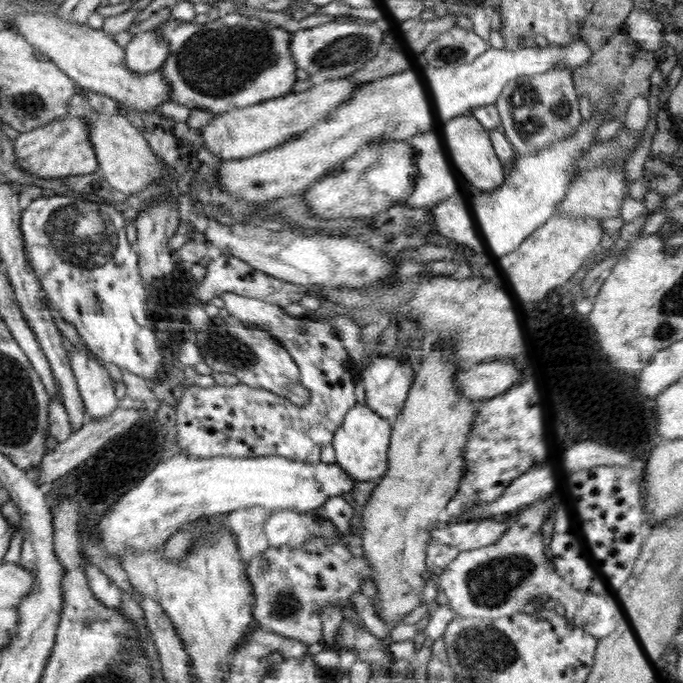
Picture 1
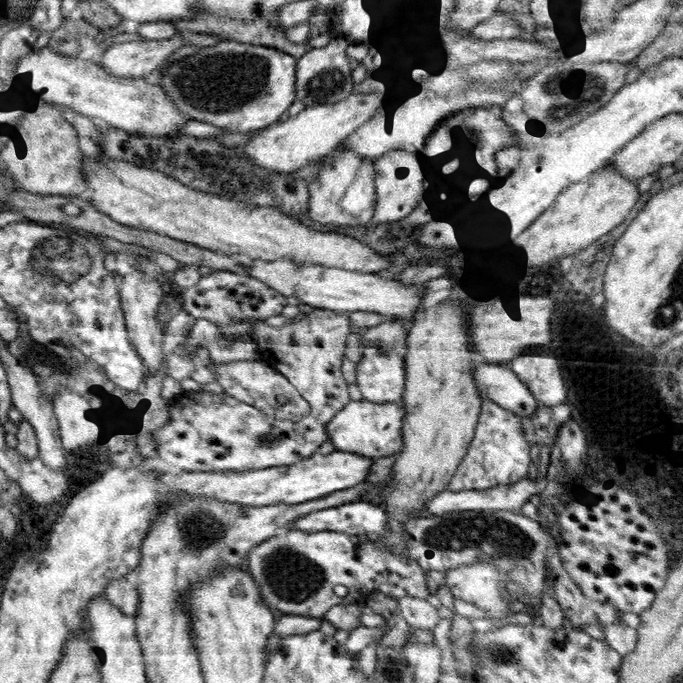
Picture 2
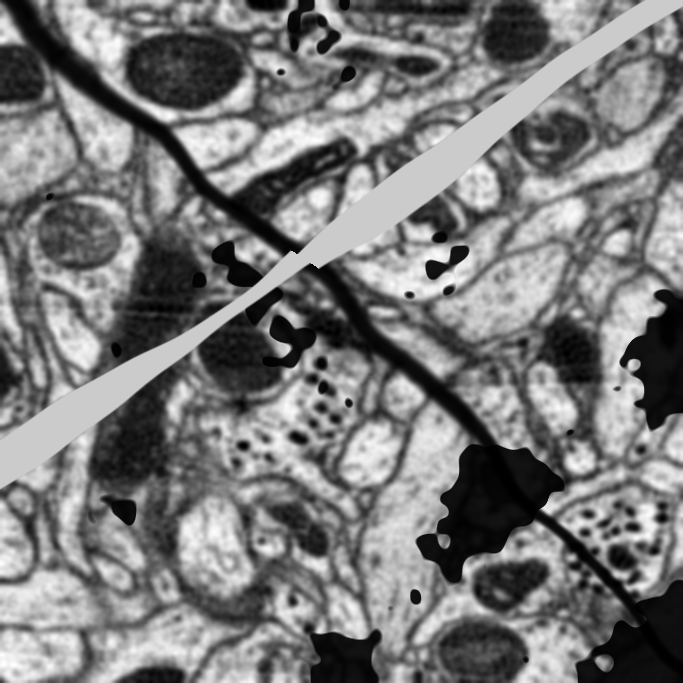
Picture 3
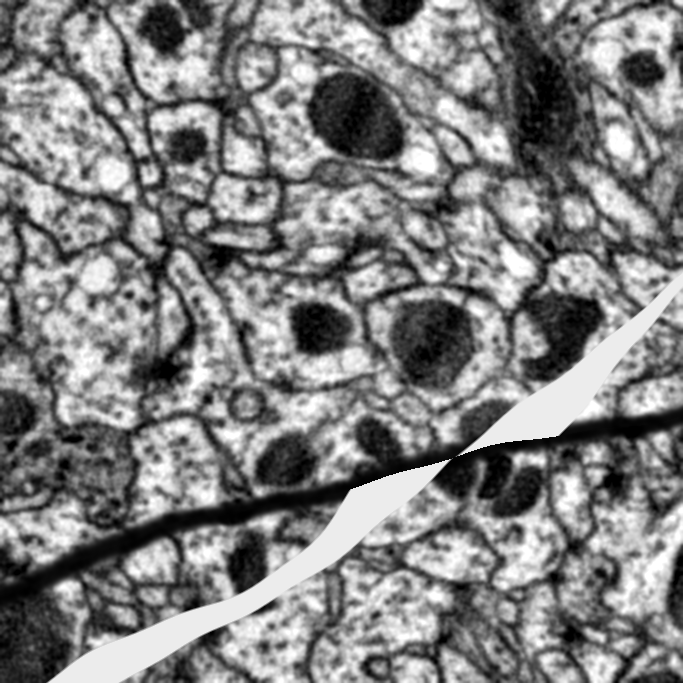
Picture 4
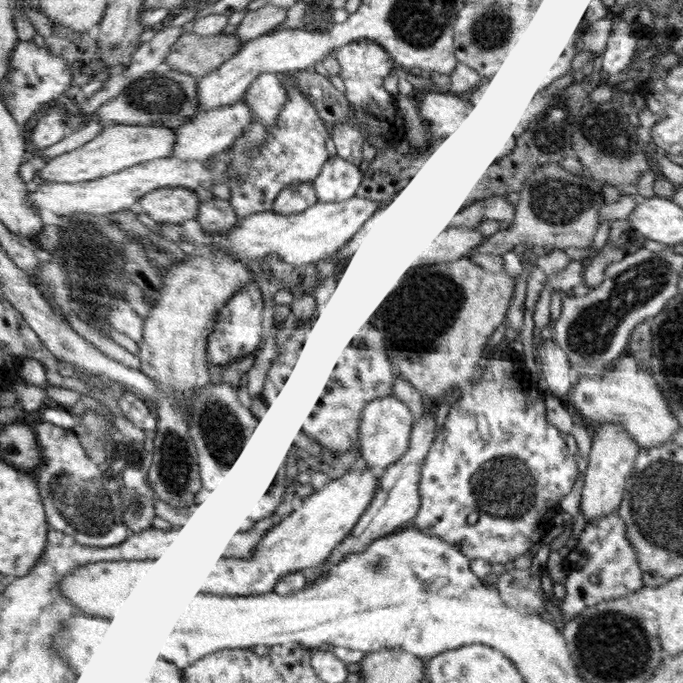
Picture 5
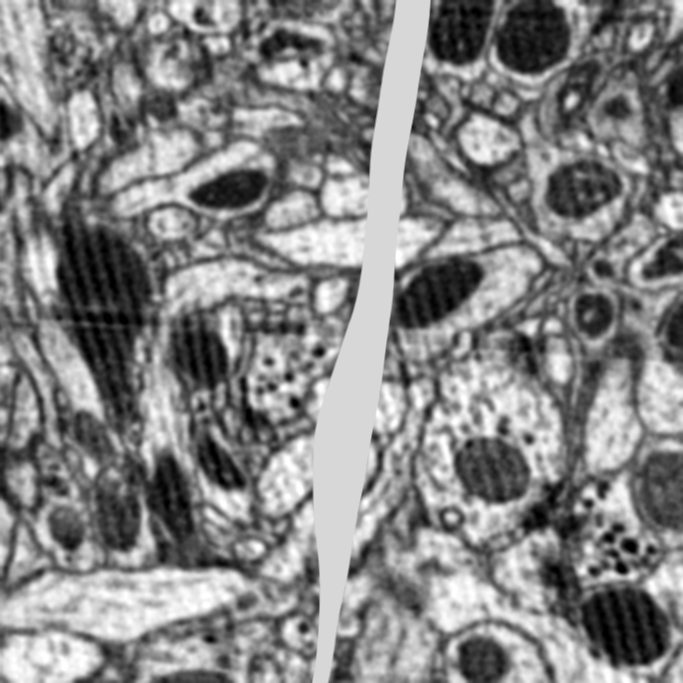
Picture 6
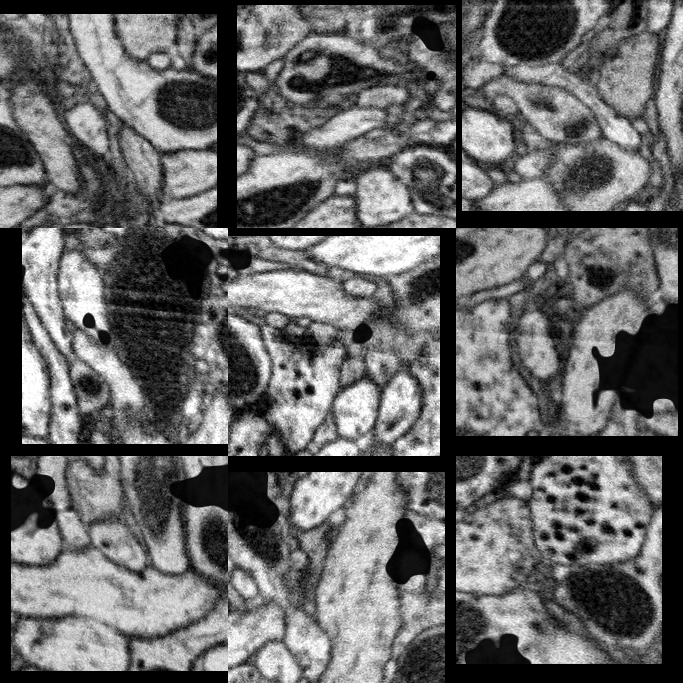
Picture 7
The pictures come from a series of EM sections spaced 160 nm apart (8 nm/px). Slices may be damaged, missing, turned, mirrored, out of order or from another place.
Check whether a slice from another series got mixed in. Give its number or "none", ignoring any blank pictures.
4

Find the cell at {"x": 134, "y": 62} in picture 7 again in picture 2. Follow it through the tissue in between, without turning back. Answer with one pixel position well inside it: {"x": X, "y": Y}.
{"x": 241, "y": 85}

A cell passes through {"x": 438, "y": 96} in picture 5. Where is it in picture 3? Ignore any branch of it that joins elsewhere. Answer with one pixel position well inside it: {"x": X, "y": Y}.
{"x": 472, "y": 178}

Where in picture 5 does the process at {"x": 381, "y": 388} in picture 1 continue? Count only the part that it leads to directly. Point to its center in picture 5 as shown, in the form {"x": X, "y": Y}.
{"x": 387, "y": 434}

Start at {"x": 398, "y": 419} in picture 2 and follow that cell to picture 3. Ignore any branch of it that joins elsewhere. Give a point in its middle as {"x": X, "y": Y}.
{"x": 373, "y": 456}

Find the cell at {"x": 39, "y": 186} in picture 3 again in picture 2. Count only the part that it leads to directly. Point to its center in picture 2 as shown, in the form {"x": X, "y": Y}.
{"x": 44, "y": 156}

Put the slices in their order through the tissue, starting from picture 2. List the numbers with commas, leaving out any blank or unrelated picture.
2, 1, 3, 7, 6, 5

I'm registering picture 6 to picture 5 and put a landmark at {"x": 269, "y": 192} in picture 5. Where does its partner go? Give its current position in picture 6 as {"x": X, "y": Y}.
{"x": 255, "y": 206}

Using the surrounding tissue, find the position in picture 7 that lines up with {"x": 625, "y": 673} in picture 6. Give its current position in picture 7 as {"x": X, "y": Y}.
{"x": 610, "y": 649}

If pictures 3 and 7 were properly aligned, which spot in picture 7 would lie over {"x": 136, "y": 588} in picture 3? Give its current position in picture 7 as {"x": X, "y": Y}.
{"x": 143, "y": 581}

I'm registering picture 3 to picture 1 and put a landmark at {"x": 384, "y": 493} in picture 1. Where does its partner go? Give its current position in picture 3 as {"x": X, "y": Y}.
{"x": 402, "y": 489}

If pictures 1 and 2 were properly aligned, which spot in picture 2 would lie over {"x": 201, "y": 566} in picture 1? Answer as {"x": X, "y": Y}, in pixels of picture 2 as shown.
{"x": 200, "y": 558}

